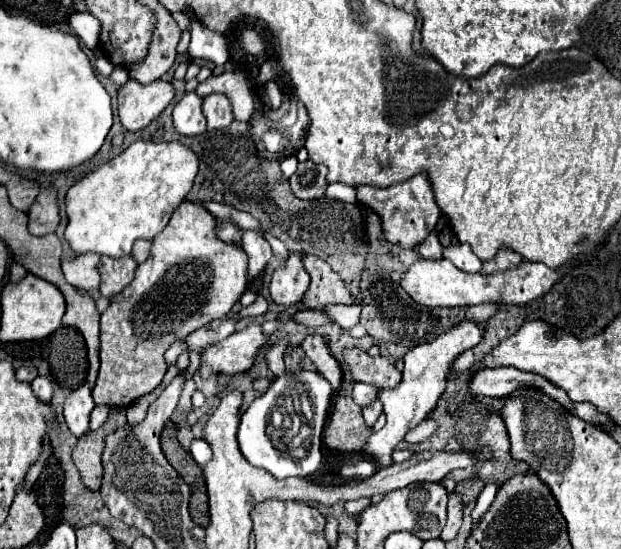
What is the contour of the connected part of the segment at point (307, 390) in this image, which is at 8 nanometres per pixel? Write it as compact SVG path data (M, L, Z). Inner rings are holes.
M279 335L277 341L269 345L265 361L269 369L277 375L277 381L269 387L267 393L257 397L253 405L243 413L239 421L239 433L237 433L237 441L243 457L251 465L271 473L275 479L309 477L319 469L321 433L327 421L331 393L333 393L327 379L313 371L309 371L309 379L289 379L283 365L285 349L287 349L287 341L283 339L283 335Z

